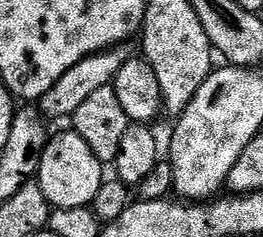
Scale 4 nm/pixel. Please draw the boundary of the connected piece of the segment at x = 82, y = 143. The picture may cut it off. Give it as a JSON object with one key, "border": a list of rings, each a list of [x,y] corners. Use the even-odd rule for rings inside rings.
{"border":[[[68,129],[46,142],[45,151],[37,164],[35,181],[43,189],[43,197],[47,197],[50,208],[59,211],[79,209],[95,203],[103,182],[101,170],[103,164],[93,155],[91,145],[73,129]]]}

